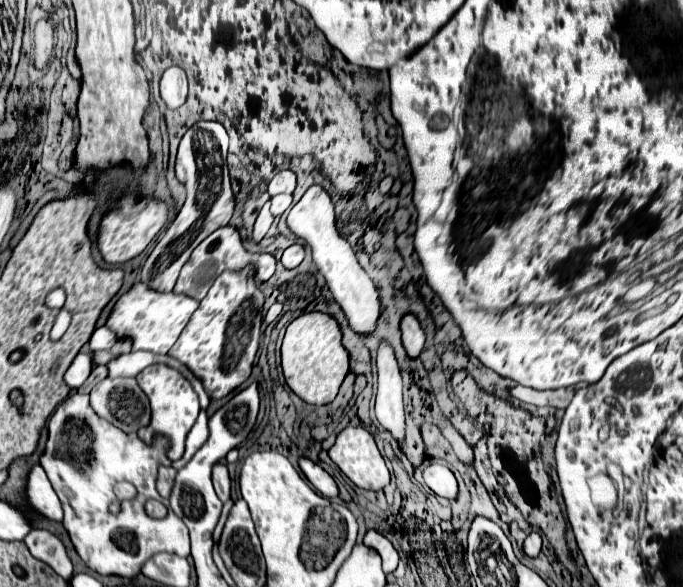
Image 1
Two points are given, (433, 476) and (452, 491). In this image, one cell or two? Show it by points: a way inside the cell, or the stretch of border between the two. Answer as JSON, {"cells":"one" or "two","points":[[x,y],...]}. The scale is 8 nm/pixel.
{"cells":"one","points":[[443,482]]}

